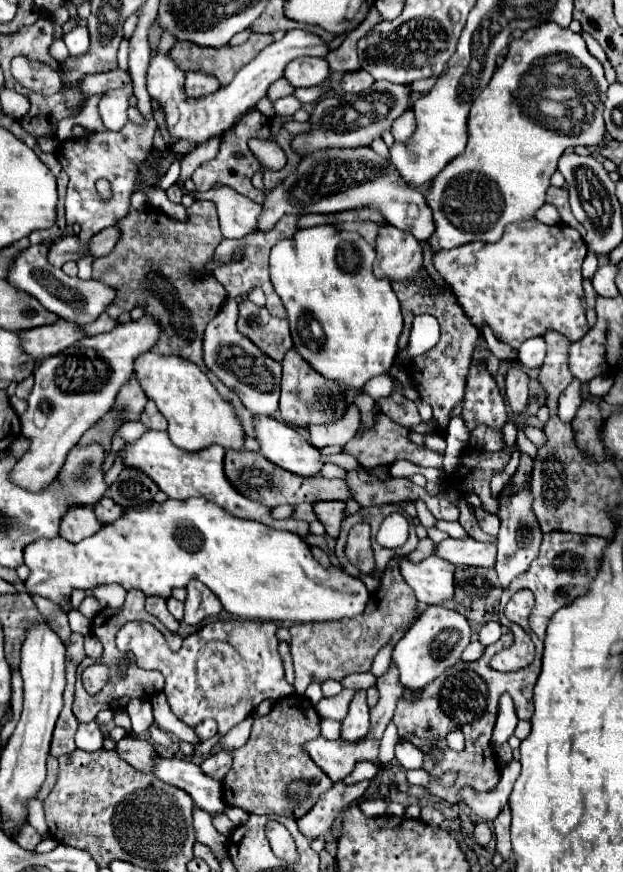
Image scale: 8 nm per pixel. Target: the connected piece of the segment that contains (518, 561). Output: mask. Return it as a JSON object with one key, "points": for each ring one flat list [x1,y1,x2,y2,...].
{"points":[[531,476,529,480,525,482,525,486,521,486,521,490,517,490,515,494,509,494,509,486,513,486,513,482,507,482,503,492,501,492,501,498,499,498,499,512,497,512,497,518,501,520,501,530,499,530,499,536,497,536,497,562,495,562,495,570,497,570,497,576,499,576,499,582,501,582,501,588,507,590,509,584,521,576,525,570,529,570,531,562,537,558,539,554,539,546,541,546,541,530,537,530,537,518,533,518,533,494,529,494,529,482,531,482]]}

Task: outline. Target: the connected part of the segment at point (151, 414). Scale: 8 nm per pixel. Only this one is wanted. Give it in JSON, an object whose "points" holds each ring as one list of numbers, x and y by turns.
{"points":[[147,402,143,414,141,414,141,424,147,430,167,430,167,422,163,418,163,414,157,410,157,406,153,406,153,402]]}

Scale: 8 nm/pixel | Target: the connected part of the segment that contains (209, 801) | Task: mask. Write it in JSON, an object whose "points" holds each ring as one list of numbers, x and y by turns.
{"points":[[157,758,155,776,161,778,163,782,171,784,171,786,177,786,177,788,185,790,195,800,195,806,201,806,203,810,223,812,223,808,225,808,225,802,223,802,223,796,221,796,221,780,209,778,201,770,201,766,197,766,193,762,187,762,187,760,181,760,181,758]]}

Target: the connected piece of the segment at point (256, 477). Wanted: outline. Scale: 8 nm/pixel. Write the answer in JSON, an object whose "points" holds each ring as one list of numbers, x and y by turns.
{"points":[[227,450,225,454,225,476,231,486,243,494,245,498,259,502,267,508,279,504,301,504,301,502,317,502,317,500,347,500,349,490,343,480,327,480,327,478,301,478,297,474,285,474,285,470,277,470,273,462,261,458,257,452,249,450]]}

